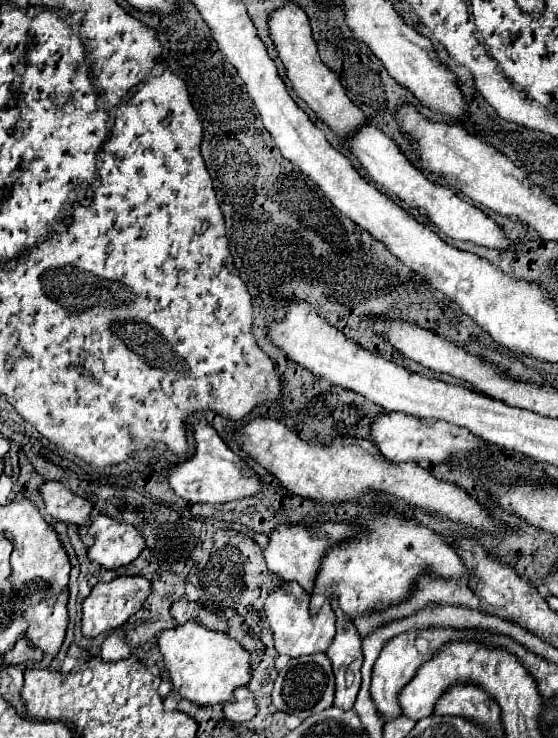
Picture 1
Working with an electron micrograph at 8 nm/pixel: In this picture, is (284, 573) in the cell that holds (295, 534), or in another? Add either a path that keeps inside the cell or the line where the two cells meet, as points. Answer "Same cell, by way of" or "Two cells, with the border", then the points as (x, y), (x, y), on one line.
Same cell, by way of (286, 552)

